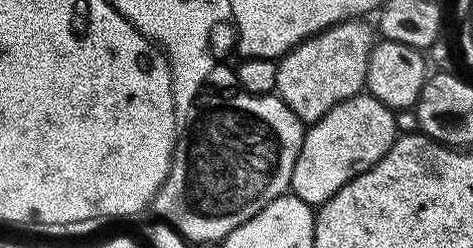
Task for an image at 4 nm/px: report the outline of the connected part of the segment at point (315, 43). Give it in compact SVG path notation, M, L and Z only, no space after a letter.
M347 21L329 27L281 56L278 63L276 94L309 125L320 121L336 105L348 101L365 88L370 48L376 42L375 32L366 21Z

